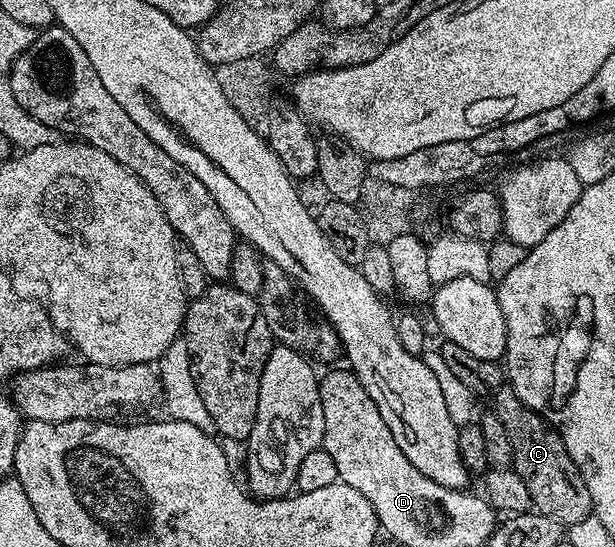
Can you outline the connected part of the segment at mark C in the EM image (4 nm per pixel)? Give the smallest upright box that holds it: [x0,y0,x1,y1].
[491,387,593,527]

